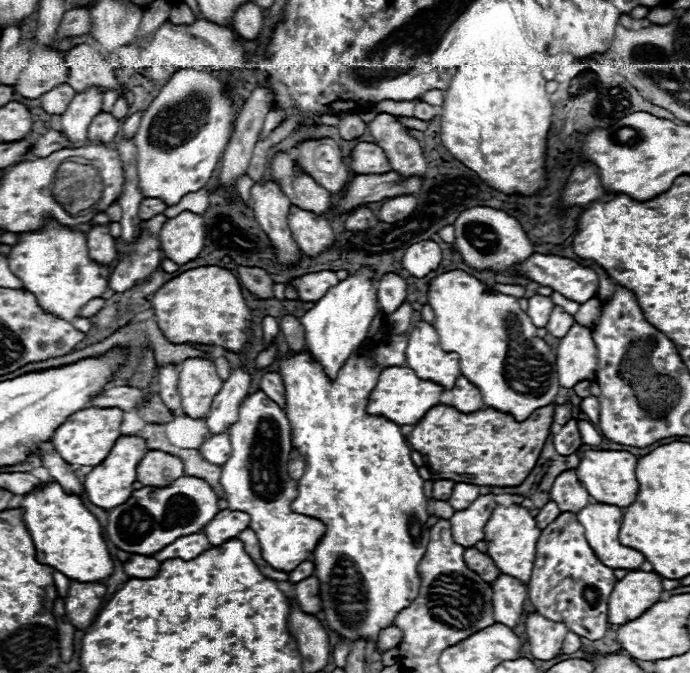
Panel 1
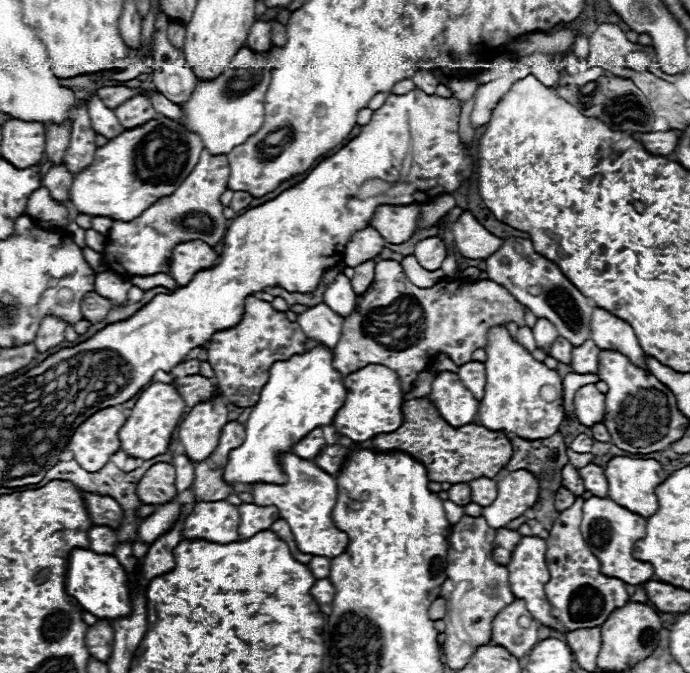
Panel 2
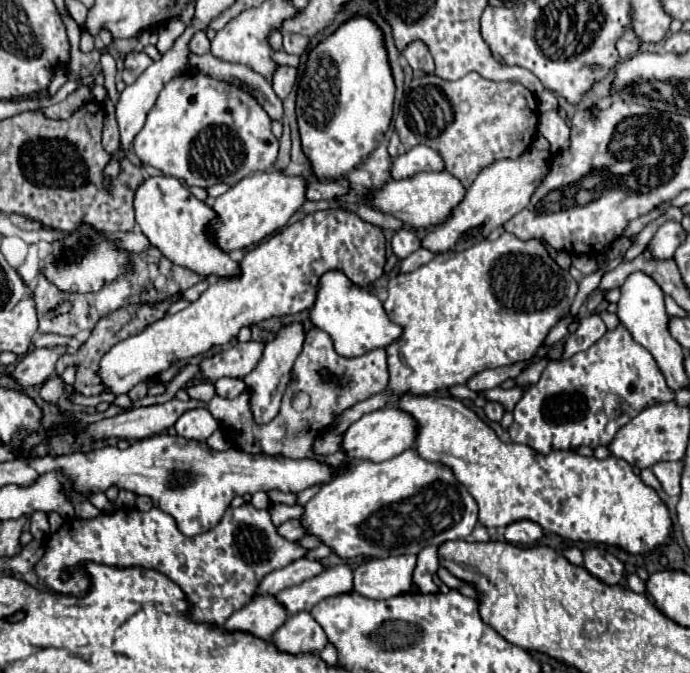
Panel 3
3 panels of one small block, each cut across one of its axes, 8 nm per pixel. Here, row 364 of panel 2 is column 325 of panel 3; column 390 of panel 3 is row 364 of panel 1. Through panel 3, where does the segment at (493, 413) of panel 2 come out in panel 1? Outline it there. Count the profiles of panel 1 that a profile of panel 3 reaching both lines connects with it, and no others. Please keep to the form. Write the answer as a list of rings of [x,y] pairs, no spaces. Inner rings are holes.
[[[450,270],[430,282],[428,304],[434,310],[442,350],[458,354],[462,376],[480,390],[486,406],[510,412],[520,422],[536,408],[554,402],[560,390],[556,354],[536,336],[536,326],[520,308],[518,298],[488,288],[464,270]]]

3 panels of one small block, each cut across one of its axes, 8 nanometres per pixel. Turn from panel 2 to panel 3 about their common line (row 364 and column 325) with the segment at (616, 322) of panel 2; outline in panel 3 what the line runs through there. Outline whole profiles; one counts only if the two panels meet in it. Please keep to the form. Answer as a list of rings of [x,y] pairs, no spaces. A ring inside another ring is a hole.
[[[308,612],[288,616],[284,626],[280,626],[276,634],[272,634],[270,642],[276,646],[276,650],[284,650],[288,654],[320,654],[328,644],[324,630]]]

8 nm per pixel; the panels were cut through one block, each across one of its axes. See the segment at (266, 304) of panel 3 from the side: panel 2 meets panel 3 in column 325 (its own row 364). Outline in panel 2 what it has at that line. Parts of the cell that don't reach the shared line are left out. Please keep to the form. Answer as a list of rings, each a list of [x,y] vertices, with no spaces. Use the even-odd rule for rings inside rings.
[[[250,296],[246,300],[244,318],[234,328],[220,330],[208,340],[208,362],[214,370],[212,382],[232,404],[240,408],[254,406],[268,380],[270,366],[280,360],[290,360],[294,354],[304,354],[304,344],[306,336],[298,322],[290,322],[286,312],[274,310],[270,302]]]

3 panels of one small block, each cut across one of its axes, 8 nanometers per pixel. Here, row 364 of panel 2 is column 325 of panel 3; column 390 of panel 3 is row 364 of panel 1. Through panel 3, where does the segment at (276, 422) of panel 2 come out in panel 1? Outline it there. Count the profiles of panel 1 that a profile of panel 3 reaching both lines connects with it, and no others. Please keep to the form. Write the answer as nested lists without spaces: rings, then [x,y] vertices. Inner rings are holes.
[[[360,266],[354,274],[332,286],[300,322],[306,330],[306,348],[322,364],[328,378],[336,378],[340,366],[366,340],[368,328],[378,312],[378,290],[374,288],[374,268]]]

